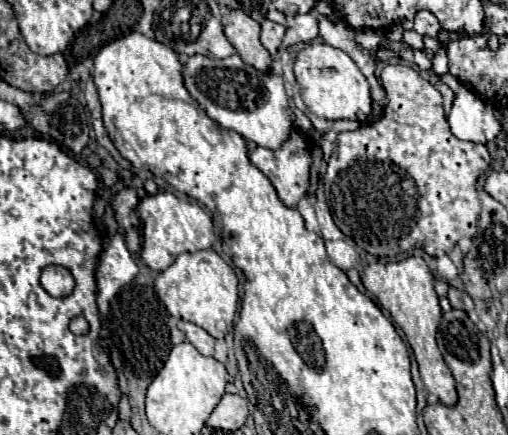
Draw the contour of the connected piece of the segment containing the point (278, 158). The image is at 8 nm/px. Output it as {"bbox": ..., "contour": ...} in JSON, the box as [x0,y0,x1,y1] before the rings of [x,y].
{"bbox":[249,130,311,208],"contour":[[[291,130],[289,138],[281,144],[281,148],[277,148],[277,150],[255,148],[253,152],[249,152],[249,160],[253,166],[257,166],[271,180],[271,184],[277,190],[277,196],[281,198],[281,202],[285,206],[295,208],[299,204],[301,196],[305,196],[305,192],[309,188],[309,164],[311,164],[309,144],[303,134],[299,134],[297,130]]]}

